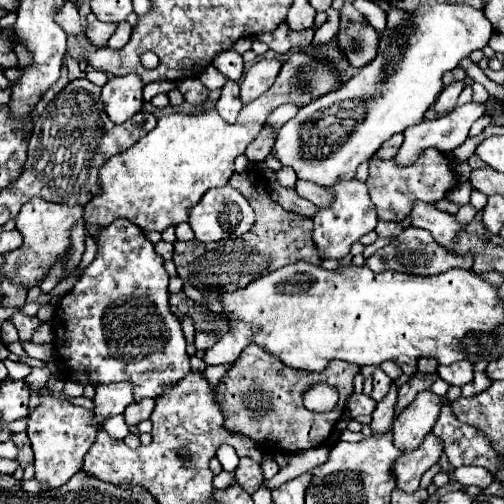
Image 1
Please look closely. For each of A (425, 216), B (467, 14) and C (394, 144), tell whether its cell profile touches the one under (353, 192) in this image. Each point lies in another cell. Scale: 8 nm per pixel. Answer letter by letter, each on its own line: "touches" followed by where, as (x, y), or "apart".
A: apart
B: touches (339, 181)
C: apart

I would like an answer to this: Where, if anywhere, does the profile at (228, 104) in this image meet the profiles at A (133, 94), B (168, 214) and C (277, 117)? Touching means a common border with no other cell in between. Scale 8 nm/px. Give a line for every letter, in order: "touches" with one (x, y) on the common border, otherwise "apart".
A: apart
B: touches (223, 117)
C: apart

